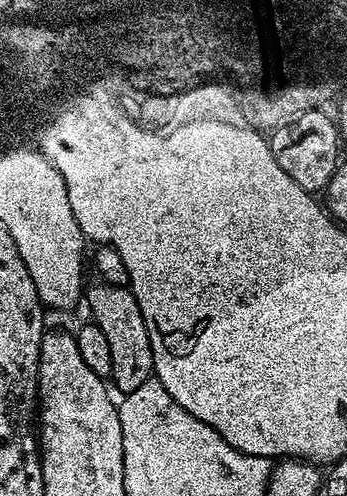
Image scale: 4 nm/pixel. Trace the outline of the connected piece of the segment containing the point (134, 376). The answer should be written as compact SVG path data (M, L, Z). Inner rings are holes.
M94 282L94 285L87 287L84 292L84 304L90 307L89 319L104 330L108 337L108 346L112 349L112 374L109 379L113 387L119 388L119 393L125 394L136 390L136 386L144 386L144 382L151 379L154 371L154 359L152 358L152 342L148 338L148 326L144 322L144 314L140 310L140 302L136 302L134 295L130 293L129 287L121 288L101 282Z

